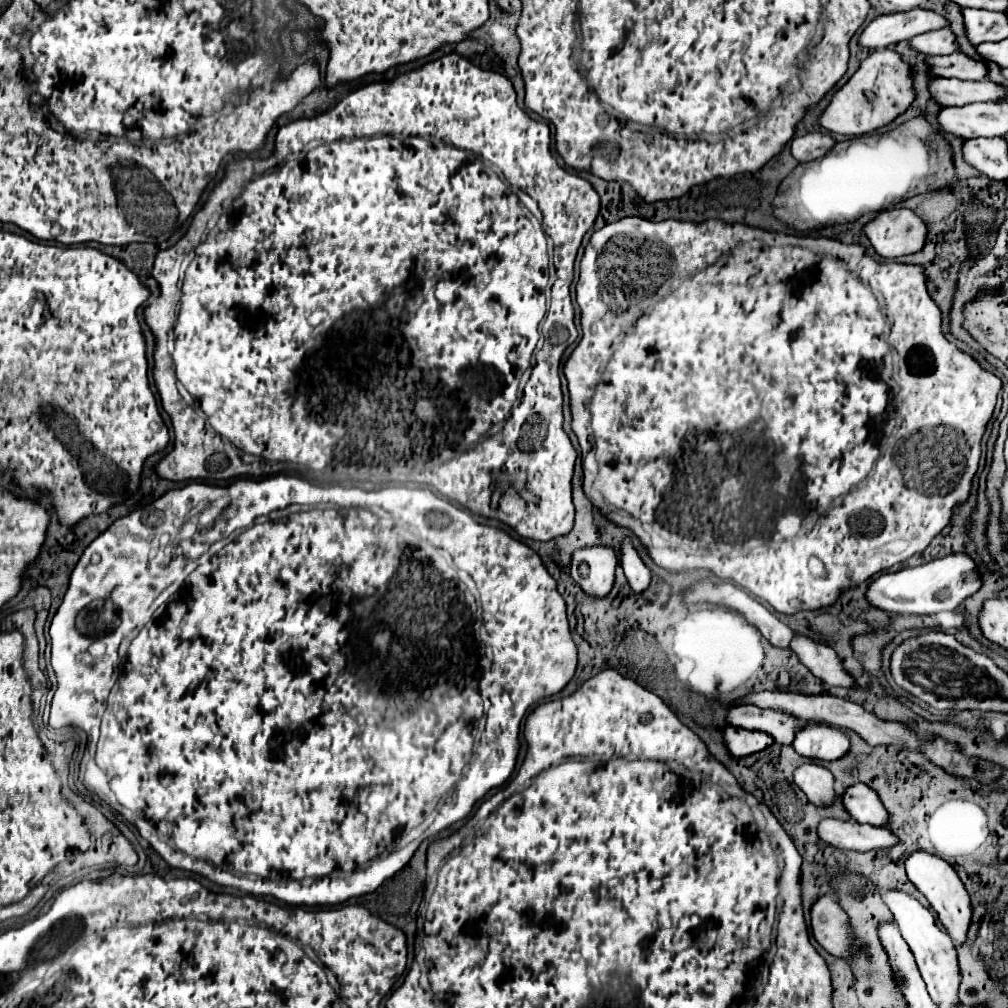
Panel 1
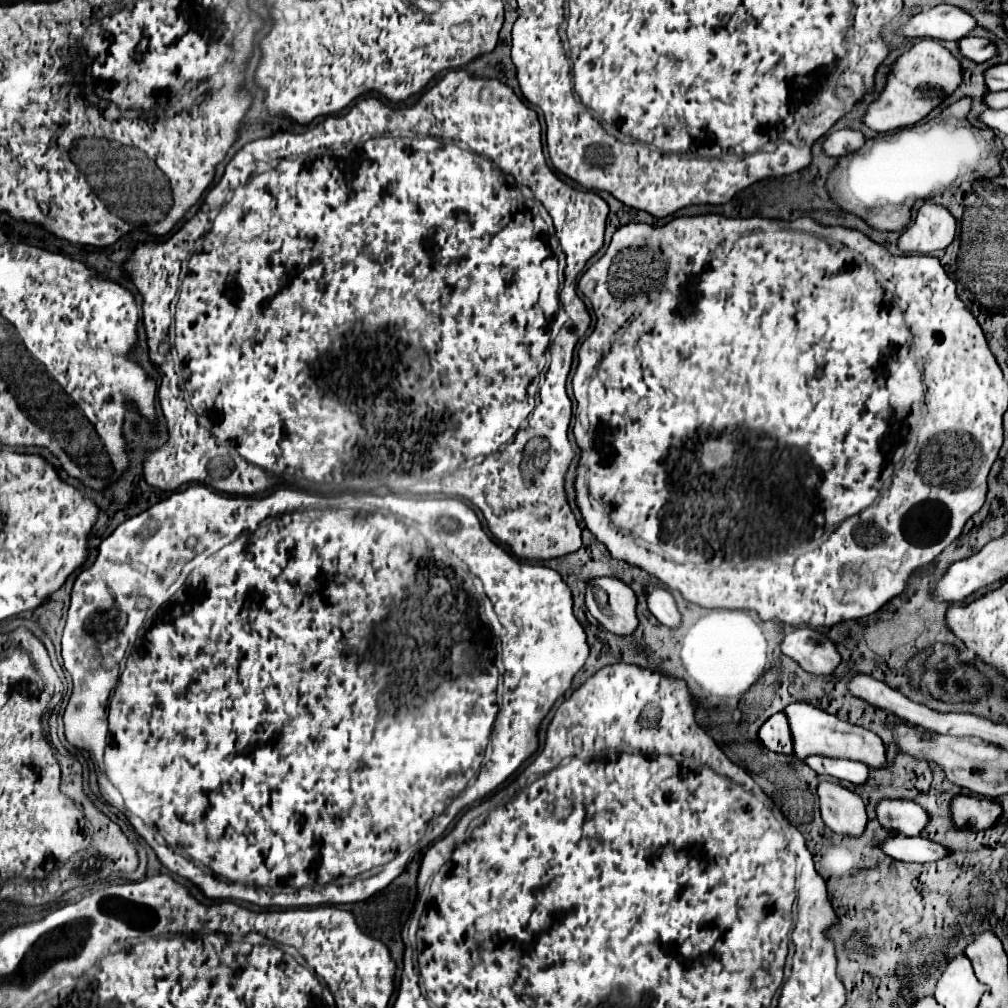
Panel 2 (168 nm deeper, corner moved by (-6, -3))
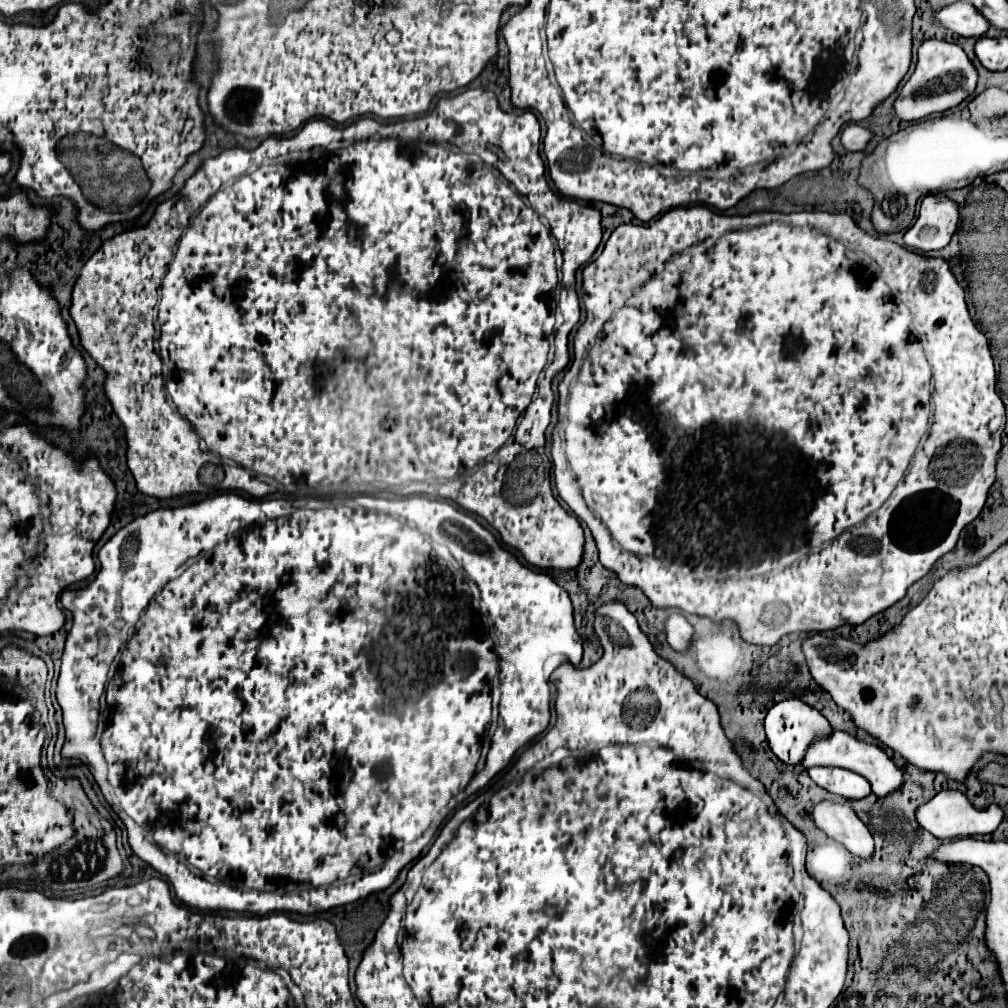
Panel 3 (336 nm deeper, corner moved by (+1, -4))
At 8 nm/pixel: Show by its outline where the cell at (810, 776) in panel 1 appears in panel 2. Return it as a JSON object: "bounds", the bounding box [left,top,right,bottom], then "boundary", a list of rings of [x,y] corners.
{"bounds":[817,781,867,837],"boundary":[[[825,781],[817,787],[821,801],[821,819],[823,823],[839,835],[859,837],[867,827],[867,813],[863,799],[841,787],[839,783]]]}

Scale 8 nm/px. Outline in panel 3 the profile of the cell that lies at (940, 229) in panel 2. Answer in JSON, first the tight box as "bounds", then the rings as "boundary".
{"bounds":[904,194,958,250],"boundary":[[[944,194],[926,196],[920,204],[916,222],[904,234],[904,246],[912,250],[944,248],[958,226],[958,206]]]}

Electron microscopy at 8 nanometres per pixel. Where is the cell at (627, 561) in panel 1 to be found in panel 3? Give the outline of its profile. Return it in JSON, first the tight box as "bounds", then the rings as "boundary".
{"bounds":[664,614,692,650],"boundary":[[[670,614],[664,622],[664,632],[668,638],[668,644],[674,650],[686,650],[690,638],[692,638],[692,626],[682,614]]]}

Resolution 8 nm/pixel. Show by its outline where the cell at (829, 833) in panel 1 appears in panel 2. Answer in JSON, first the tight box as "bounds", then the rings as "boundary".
{"bounds":[883,835,951,863],"boundary":[[[893,835],[883,843],[883,851],[899,861],[913,861],[913,863],[933,863],[951,855],[951,851],[927,837],[907,837],[907,835]]]}

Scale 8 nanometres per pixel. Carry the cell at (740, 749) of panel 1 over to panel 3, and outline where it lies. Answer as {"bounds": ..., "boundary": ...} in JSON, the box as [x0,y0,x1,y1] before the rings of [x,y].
{"bounds":[764,698,832,764],"boundary":[[[796,698],[774,704],[770,708],[766,720],[764,720],[764,732],[766,732],[766,738],[768,738],[768,746],[786,764],[798,764],[804,758],[808,744],[816,736],[828,736],[830,730],[832,728],[828,724],[828,720],[816,708],[804,704],[802,700],[796,700]]]}

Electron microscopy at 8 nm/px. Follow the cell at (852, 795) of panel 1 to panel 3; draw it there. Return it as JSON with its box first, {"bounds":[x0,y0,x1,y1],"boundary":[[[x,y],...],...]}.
{"bounds":[916,790,1002,840],"boundary":[[[942,790],[938,792],[934,798],[926,800],[920,810],[916,810],[916,822],[932,832],[936,838],[940,840],[952,840],[952,838],[958,838],[958,836],[976,836],[976,834],[992,834],[998,824],[1002,822],[1002,808],[998,804],[988,804],[984,808],[978,808],[974,806],[968,796],[960,790]]]}

